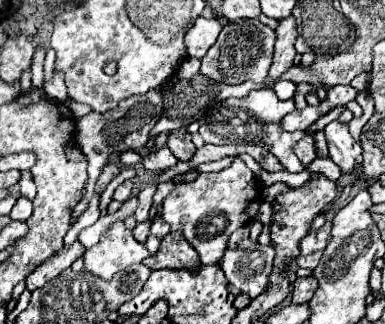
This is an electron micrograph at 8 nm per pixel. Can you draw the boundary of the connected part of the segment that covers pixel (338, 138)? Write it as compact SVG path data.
M339 120L325 126L325 138L329 146L329 158L341 166L343 174L349 174L361 156L361 144L349 134L347 124Z

